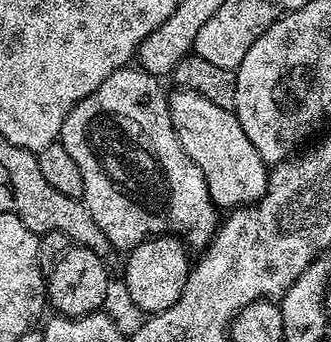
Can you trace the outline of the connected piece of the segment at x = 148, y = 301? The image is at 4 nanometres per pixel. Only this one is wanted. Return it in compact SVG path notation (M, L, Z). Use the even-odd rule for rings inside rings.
M152 236L126 253L127 265L123 268L123 284L127 287L128 298L143 314L169 310L169 306L173 306L173 302L181 298L181 290L185 290L187 273L192 266L192 261L187 260L186 251L188 249L178 236Z

